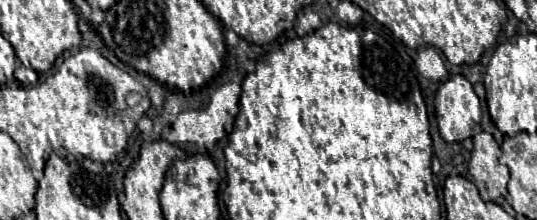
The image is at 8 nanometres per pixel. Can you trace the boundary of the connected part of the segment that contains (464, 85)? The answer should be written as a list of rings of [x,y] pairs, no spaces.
[[[461,74],[451,76],[439,86],[435,96],[435,112],[439,132],[443,126],[443,140],[454,143],[471,138],[475,126],[481,122],[481,104],[469,80]]]

